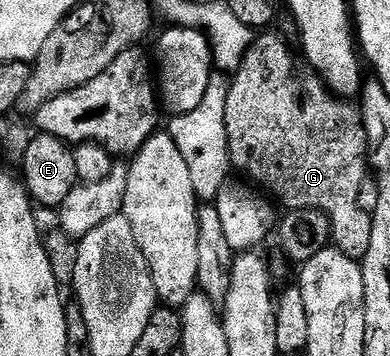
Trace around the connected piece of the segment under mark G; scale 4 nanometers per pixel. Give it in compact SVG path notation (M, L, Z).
M260 34L253 39L250 50L242 58L240 65L236 67L235 73L228 85L228 97L226 98L226 138L228 139L228 158L231 167L235 171L237 168L238 171L245 172L249 176L247 179L253 185L263 189L269 197L275 198L277 201L280 199L285 204L283 206L285 209L295 210L297 208L305 208L306 210L318 210L322 214L326 214L326 218L332 227L332 244L334 247L338 251L344 252L346 258L363 261L366 250L370 247L370 242L366 237L370 234L372 214L362 210L362 206L358 206L358 194L362 190L362 182L370 172L368 167L368 143L366 142L366 132L360 121L359 107L355 103L329 92L315 75L307 74L308 76L303 76L296 69L296 60L292 57L292 52L288 49L288 44L282 37L264 35L268 34Z

